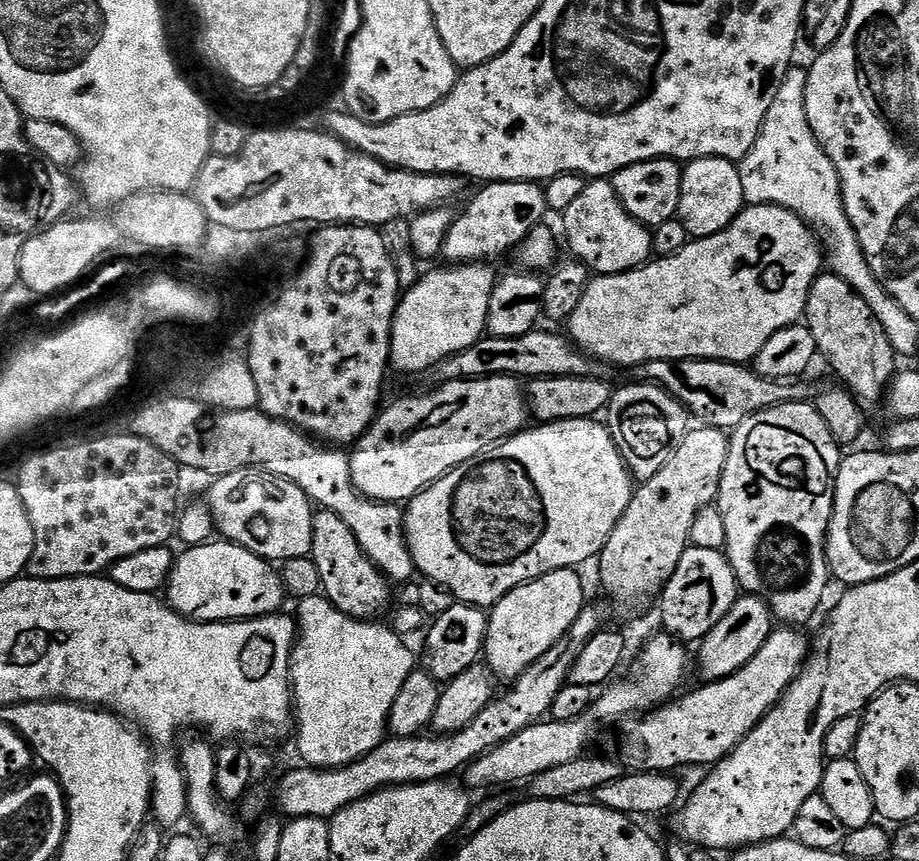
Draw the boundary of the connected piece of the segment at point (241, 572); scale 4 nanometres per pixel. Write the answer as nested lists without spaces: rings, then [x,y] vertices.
[[[223,538],[217,541],[217,544],[207,542],[185,547],[184,553],[175,557],[166,585],[170,607],[185,620],[199,620],[205,624],[252,620],[256,616],[279,613],[286,599],[281,573],[269,561],[241,545]]]

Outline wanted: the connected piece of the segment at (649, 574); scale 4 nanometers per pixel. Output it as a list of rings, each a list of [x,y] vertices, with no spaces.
[[[693,427],[672,451],[666,466],[633,491],[626,514],[600,551],[600,584],[624,608],[659,597],[682,554],[690,547],[694,518],[715,501],[726,464],[729,433],[723,428]]]

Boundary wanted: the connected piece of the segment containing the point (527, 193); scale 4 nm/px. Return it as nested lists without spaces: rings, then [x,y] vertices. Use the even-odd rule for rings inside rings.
[[[502,180],[488,182],[468,204],[464,213],[453,219],[446,234],[442,253],[445,261],[453,265],[465,262],[488,262],[491,256],[500,256],[503,252],[515,249],[531,234],[541,227],[544,215],[550,209],[544,197],[543,187],[530,180]]]

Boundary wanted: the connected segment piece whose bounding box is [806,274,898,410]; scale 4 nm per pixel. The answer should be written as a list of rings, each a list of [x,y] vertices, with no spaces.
[[[821,274],[812,283],[806,309],[806,326],[814,334],[814,342],[821,357],[828,359],[841,385],[852,393],[864,410],[883,401],[892,377],[898,371],[898,357],[882,330],[882,322],[874,318],[874,310],[842,278]]]

